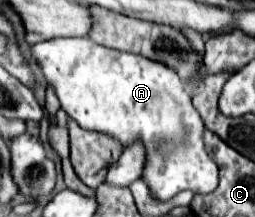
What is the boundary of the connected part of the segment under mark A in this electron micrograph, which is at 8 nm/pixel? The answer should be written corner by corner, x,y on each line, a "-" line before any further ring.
89,37
79,39
49,39
33,45
33,57
45,73
47,81
53,83
61,107
67,111
71,119
75,119
83,129
105,133
125,145
133,145
141,141
145,147
145,167
143,181
147,183
153,199
169,201
183,189
190,189
195,194
209,194
219,183
218,166
205,151
203,133
205,125
199,111
193,107
189,93
179,81
177,73
157,61
149,61
141,55
121,53
113,49
105,49
103,45
93,43

